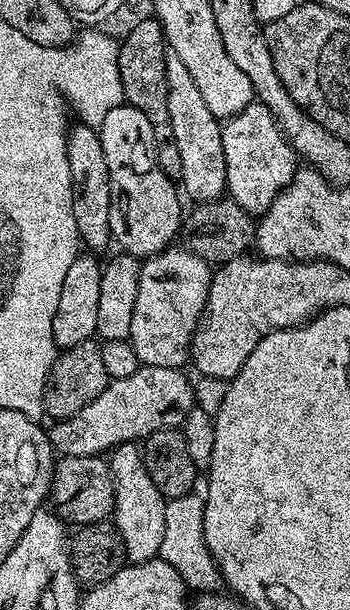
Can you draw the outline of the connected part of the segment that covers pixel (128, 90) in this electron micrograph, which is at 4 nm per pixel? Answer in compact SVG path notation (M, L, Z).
M156 16L141 18L119 42L119 76L123 84L125 102L139 108L147 121L151 123L153 137L159 143L165 142L157 150L155 164L161 171L170 176L180 175L183 160L179 160L179 148L173 143L173 129L171 128L171 112L167 112L167 49L165 33L161 21Z

